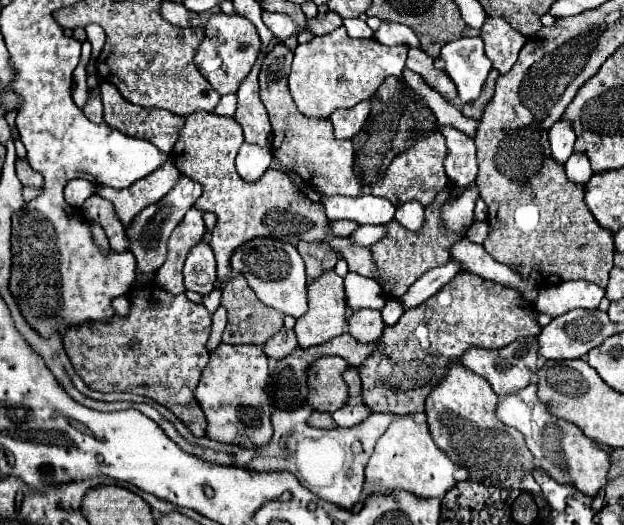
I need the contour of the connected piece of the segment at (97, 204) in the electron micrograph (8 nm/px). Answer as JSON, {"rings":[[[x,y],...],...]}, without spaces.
{"rings":[[[90,195],[82,205],[82,213],[84,213],[86,219],[92,219],[92,221],[96,221],[104,227],[104,231],[110,239],[110,247],[116,253],[128,251],[128,235],[124,233],[124,227],[118,221],[110,201],[102,199],[100,195]]]}

